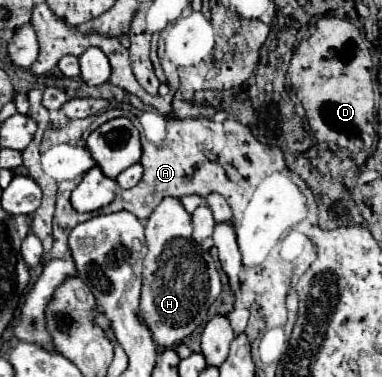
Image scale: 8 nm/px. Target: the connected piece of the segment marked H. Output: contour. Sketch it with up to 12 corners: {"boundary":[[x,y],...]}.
{"boundary":[[171,196],[145,226],[141,316],[175,348],[221,294]]}

